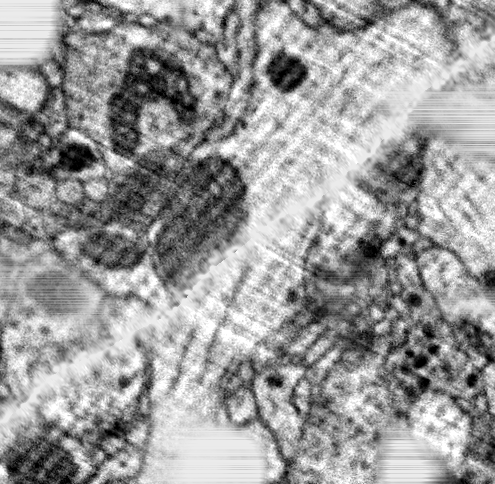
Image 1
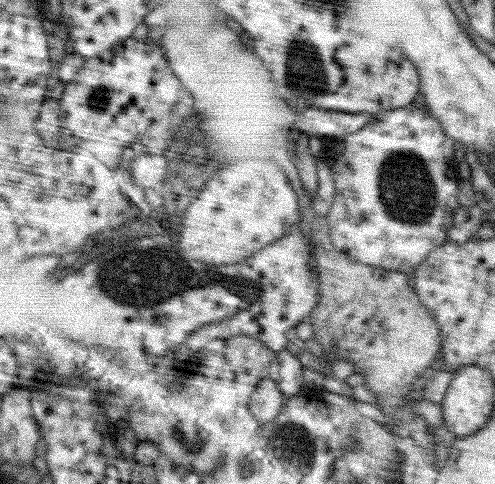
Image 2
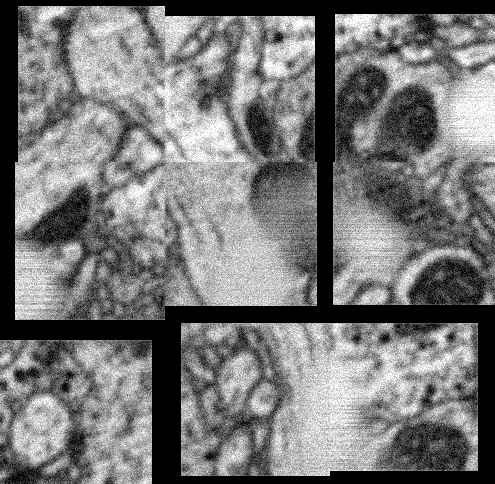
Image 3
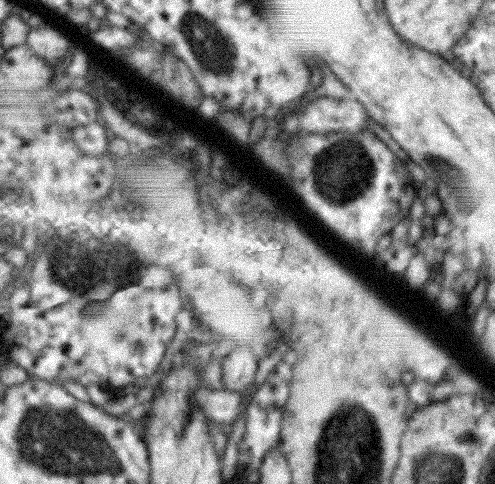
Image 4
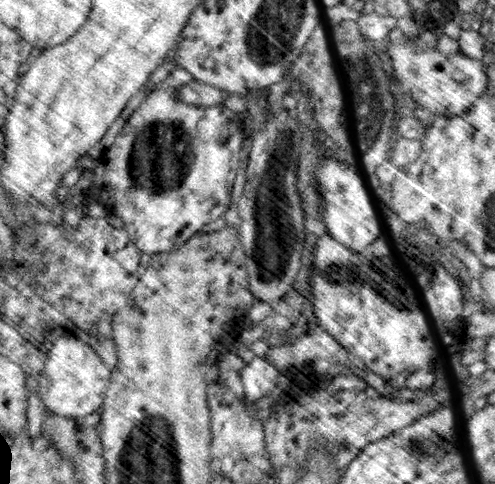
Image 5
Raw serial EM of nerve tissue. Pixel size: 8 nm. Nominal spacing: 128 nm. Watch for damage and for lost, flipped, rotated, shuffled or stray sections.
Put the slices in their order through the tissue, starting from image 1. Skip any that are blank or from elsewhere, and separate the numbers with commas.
1, 3, 4, 5, 2

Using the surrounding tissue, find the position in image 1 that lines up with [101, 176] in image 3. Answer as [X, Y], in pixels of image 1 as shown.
[413, 189]

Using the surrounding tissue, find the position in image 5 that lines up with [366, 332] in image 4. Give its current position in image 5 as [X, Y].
[140, 367]

